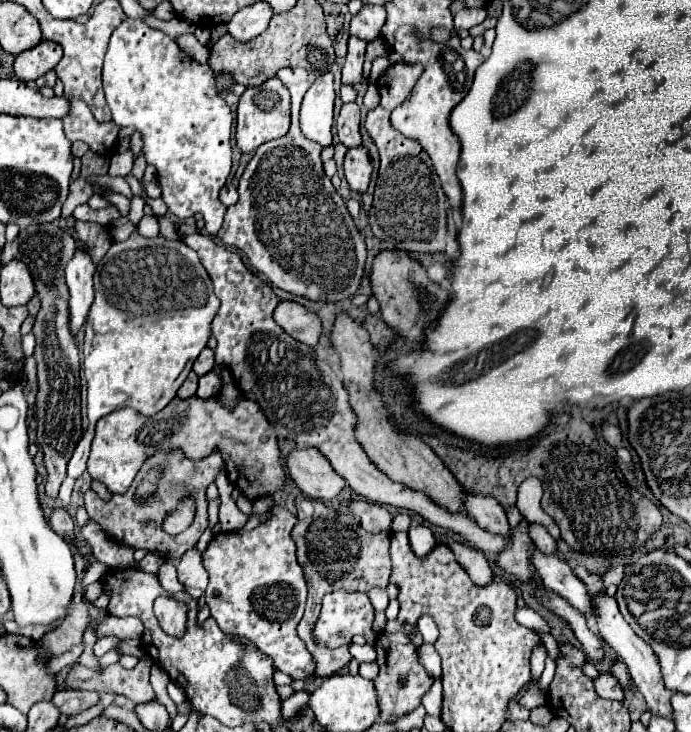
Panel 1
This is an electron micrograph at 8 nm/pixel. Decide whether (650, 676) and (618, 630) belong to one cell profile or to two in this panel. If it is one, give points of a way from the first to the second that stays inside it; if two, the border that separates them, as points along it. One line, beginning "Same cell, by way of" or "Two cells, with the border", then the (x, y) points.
Same cell, by way of (631, 654)

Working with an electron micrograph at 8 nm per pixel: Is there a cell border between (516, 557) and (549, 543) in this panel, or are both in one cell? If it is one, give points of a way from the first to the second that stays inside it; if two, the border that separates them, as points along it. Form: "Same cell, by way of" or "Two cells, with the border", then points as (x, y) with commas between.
Two cells, with the border (530, 523), (529, 536), (531, 537), (531, 540), (533, 540), (534, 545)

